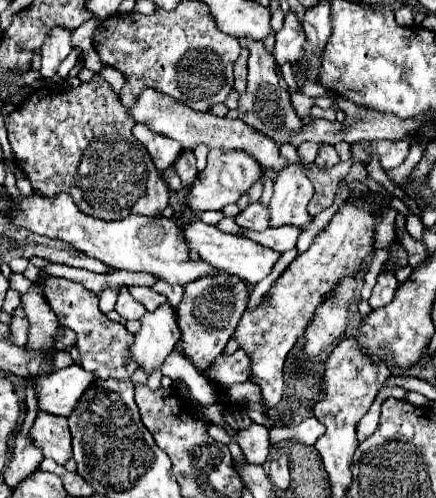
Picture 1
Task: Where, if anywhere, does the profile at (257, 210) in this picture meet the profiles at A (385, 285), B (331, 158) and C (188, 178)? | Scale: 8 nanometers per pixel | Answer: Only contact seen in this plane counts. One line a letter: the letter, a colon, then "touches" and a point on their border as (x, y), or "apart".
A: apart
B: apart
C: apart

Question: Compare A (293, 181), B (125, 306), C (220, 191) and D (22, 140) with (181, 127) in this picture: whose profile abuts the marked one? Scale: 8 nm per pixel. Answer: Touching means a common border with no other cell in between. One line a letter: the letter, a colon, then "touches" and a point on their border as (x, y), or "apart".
A: touches (280, 170)
B: apart
C: touches (243, 150)
D: touches (129, 115)

